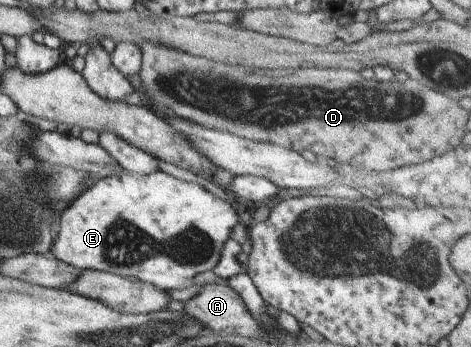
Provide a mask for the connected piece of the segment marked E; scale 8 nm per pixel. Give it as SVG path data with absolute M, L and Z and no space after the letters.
M123 170L96 181L58 214L48 254L77 270L90 269L122 278L133 277L165 291L186 288L196 274L216 266L228 232L240 222L233 205L216 198L196 182L177 180L162 171L132 174Z

